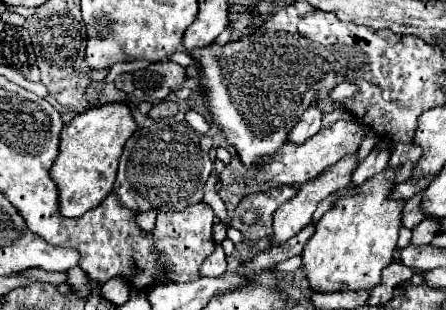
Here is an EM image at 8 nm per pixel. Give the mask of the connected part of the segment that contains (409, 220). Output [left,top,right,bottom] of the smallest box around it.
[403,194,425,228]

